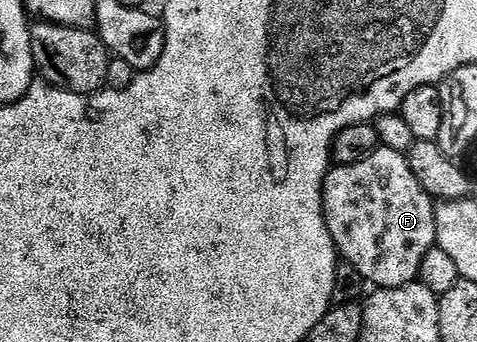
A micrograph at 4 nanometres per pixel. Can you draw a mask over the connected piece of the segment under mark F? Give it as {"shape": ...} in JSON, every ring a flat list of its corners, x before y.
{"shape":[[386,146,358,165,329,170,324,182,324,216,339,258,354,265,365,284,376,289,417,282,422,257,436,246,436,203,422,189,407,158]]}

